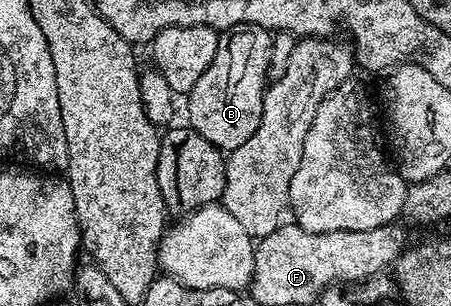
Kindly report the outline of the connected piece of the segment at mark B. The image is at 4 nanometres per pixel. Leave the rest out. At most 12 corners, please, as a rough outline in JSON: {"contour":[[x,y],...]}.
{"contour":[[237,23],[187,93],[222,153],[259,129],[272,34]]}

